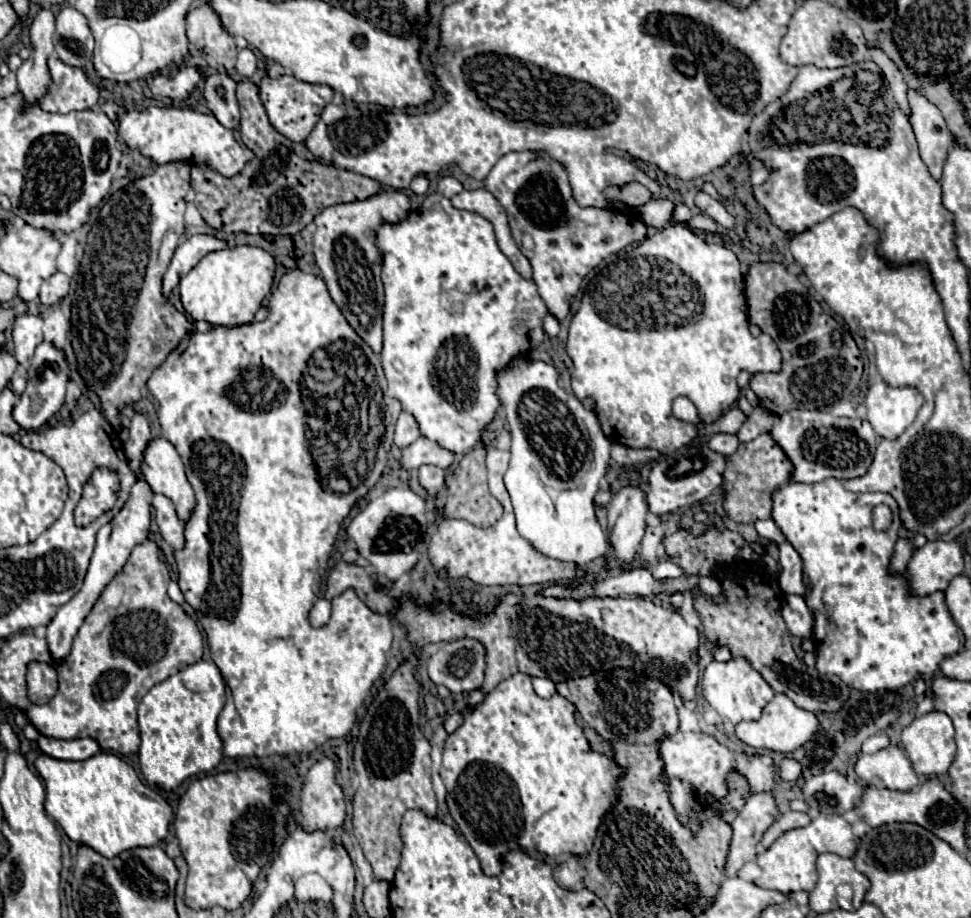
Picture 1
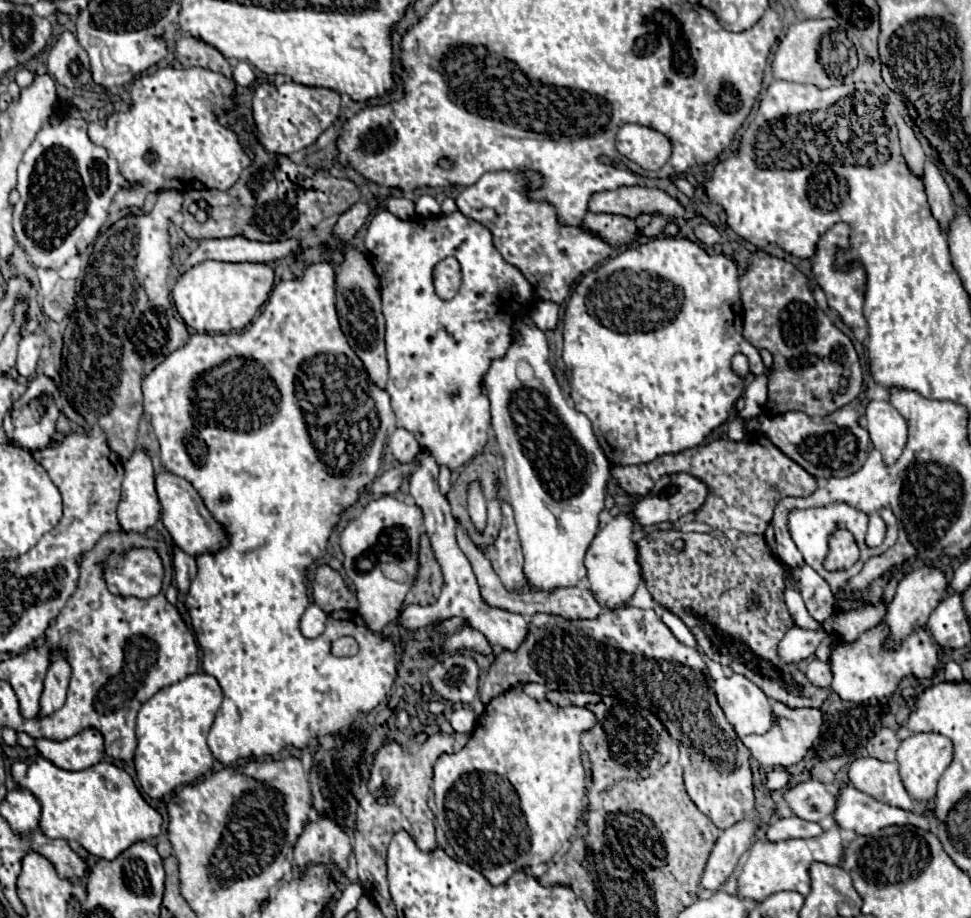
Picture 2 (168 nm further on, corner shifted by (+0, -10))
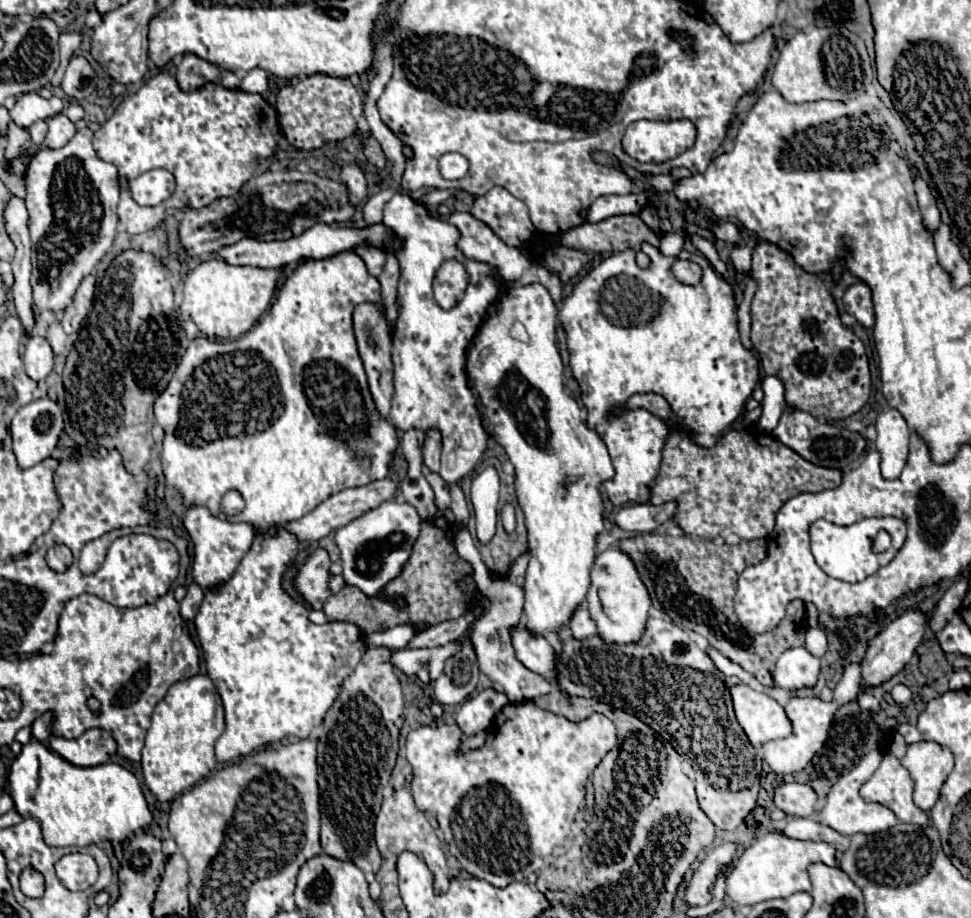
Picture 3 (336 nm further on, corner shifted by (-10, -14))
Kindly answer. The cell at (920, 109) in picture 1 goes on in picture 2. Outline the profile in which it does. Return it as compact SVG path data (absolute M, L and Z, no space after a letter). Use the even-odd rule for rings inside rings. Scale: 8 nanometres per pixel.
M926 158L924 162L924 186L928 194L928 202L932 206L934 218L940 222L942 230L948 226L948 218L954 214L954 204L952 204L952 194L948 188L948 182L944 180L944 174L940 166L932 158Z

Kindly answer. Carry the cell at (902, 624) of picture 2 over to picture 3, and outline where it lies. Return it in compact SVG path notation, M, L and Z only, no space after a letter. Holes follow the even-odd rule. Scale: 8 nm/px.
M908 610L902 616L898 616L892 624L888 624L884 628L884 632L880 632L868 646L864 660L860 662L862 666L862 682L866 690L872 690L876 686L886 684L888 680L892 680L912 658L916 646L920 644L924 630L926 630L926 614L922 614L920 610Z

